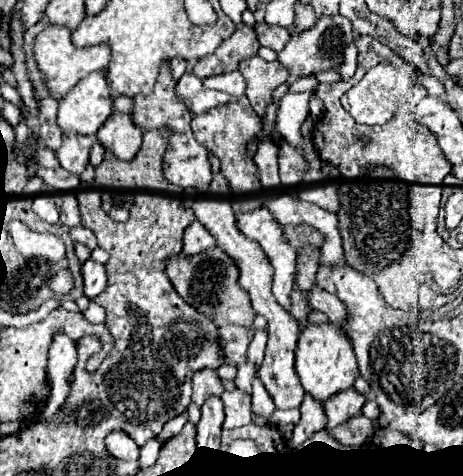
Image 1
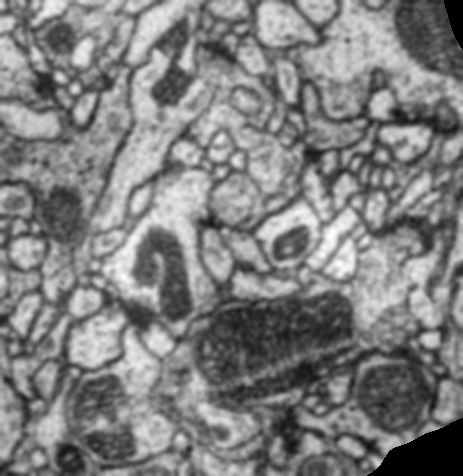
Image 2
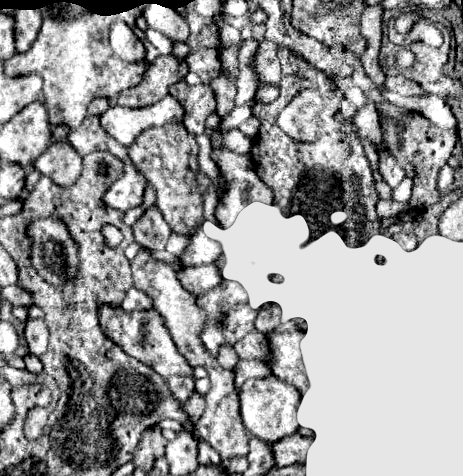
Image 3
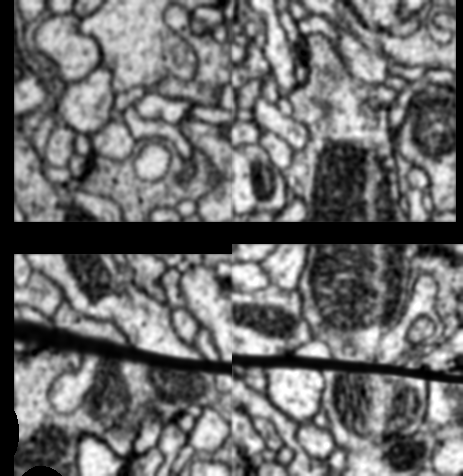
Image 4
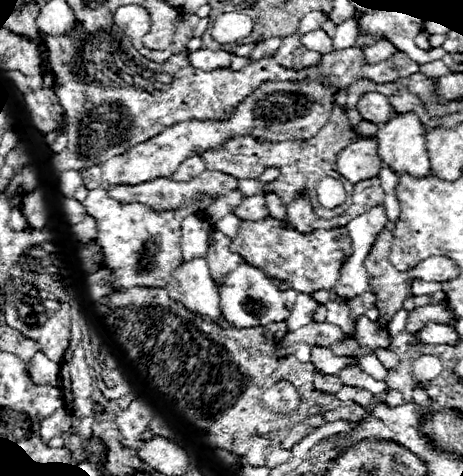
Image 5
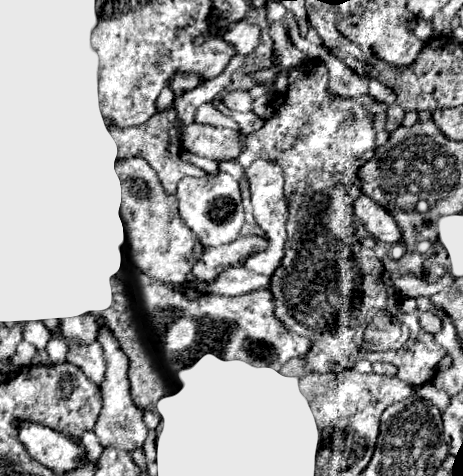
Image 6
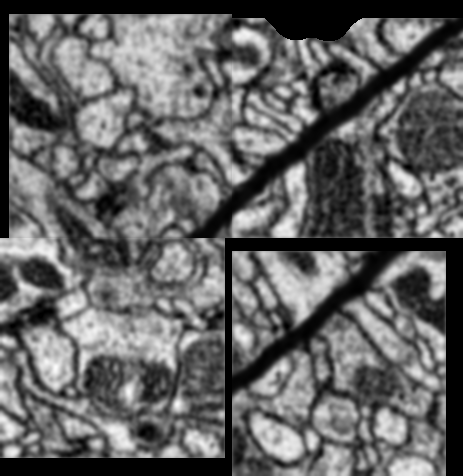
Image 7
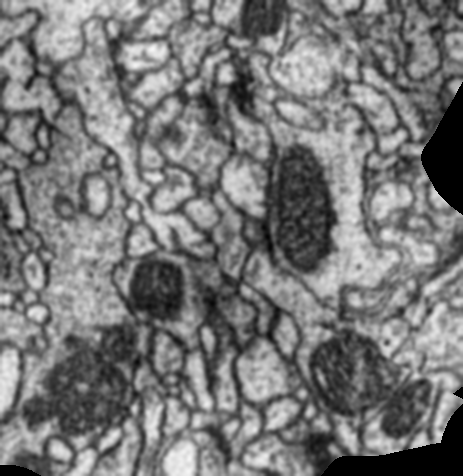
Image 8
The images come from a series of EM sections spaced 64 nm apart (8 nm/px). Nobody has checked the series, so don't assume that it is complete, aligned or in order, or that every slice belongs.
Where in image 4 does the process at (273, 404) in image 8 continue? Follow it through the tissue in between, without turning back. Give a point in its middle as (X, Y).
(317, 442)

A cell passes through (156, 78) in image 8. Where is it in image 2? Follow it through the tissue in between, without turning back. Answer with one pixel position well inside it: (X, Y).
(237, 202)

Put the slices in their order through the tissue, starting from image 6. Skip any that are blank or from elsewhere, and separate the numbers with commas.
6, 7, 2, 4, 5, 3, 1, 8

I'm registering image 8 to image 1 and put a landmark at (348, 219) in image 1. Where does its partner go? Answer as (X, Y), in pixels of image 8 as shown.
(273, 216)

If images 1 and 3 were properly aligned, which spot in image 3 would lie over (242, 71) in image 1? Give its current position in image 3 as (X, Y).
(171, 98)

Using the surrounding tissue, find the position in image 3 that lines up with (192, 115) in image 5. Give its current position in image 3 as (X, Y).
(91, 325)

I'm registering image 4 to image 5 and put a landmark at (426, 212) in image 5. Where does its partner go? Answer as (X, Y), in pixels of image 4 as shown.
(132, 55)

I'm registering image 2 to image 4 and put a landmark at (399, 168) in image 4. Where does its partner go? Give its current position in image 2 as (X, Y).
(344, 373)

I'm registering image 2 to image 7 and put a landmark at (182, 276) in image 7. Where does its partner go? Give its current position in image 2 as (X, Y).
(223, 436)

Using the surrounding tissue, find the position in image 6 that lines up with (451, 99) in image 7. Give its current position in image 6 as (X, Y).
(438, 141)

